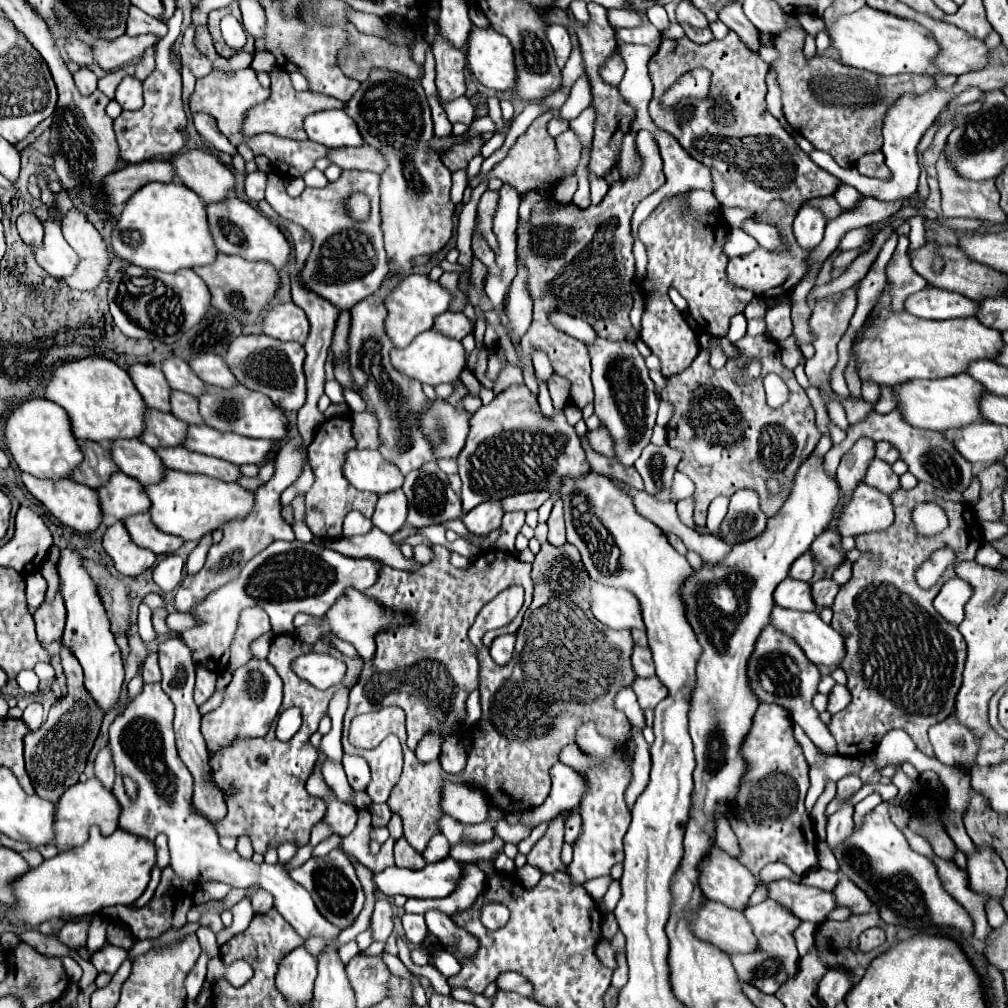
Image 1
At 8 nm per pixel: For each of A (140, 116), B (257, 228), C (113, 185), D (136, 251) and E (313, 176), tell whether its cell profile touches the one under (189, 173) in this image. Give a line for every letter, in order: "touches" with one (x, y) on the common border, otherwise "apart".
A: touches (177, 154)
B: touches (220, 201)
C: touches (173, 168)
D: touches (193, 190)
E: apart

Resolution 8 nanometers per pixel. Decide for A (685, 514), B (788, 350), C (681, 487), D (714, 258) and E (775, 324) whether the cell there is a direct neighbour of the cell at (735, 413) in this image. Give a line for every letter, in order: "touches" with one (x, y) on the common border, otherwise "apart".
A: touches (694, 511)
B: touches (781, 360)
C: touches (690, 479)
D: touches (687, 367)
E: touches (771, 338)

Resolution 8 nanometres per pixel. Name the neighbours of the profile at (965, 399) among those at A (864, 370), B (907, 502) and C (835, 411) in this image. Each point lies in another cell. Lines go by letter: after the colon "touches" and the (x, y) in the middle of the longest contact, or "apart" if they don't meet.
A: touches (930, 378)
B: apart
C: apart

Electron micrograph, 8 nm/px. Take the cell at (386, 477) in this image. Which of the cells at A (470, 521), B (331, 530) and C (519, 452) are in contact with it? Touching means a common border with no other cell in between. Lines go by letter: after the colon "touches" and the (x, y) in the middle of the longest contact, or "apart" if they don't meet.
A: apart
B: touches (349, 481)
C: apart

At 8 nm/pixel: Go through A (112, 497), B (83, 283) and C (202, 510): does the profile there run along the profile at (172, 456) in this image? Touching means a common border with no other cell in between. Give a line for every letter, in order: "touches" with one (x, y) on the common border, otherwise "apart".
A: apart
B: apart
C: touches (202, 474)

